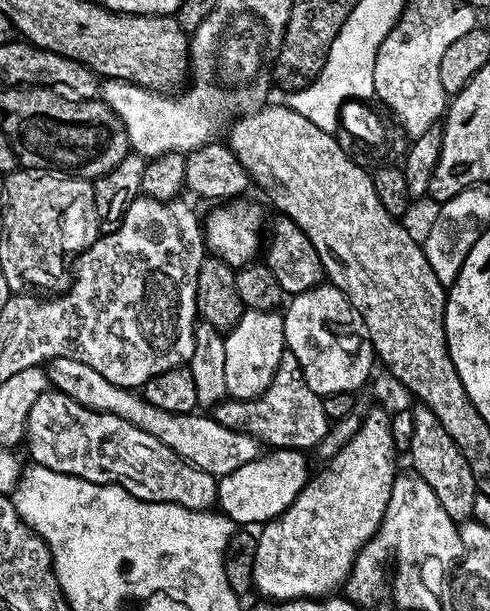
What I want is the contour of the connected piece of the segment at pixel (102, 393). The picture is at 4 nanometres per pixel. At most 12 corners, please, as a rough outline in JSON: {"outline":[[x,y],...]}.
{"outline":[[82,360],[47,363],[70,400],[223,476],[262,453],[207,413],[171,414]]}

